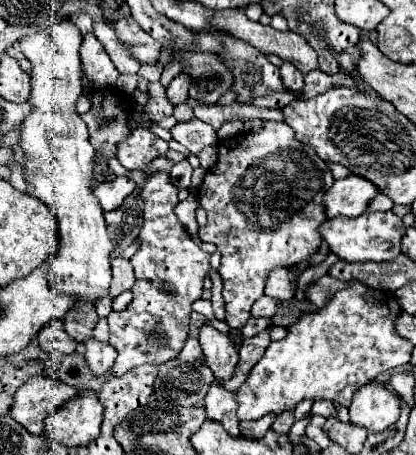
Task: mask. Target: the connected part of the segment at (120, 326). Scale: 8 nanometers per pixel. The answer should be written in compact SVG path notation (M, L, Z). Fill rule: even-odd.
M152 174L144 182L140 196L144 202L140 250L130 258L136 272L136 282L132 286L134 298L126 310L110 312L108 316L110 344L118 352L112 368L114 376L122 376L140 364L164 364L178 356L188 338L192 304L202 296L202 280L210 270L210 254L192 242L174 214L178 188L170 184L168 174Z

